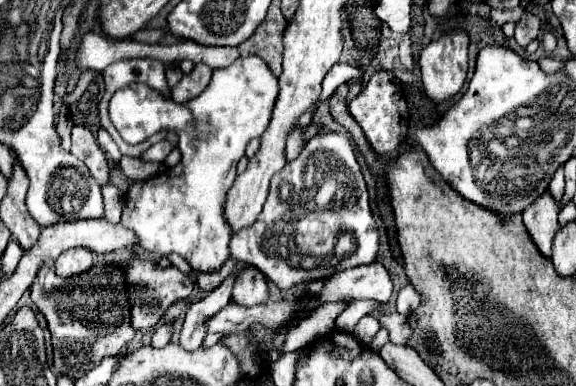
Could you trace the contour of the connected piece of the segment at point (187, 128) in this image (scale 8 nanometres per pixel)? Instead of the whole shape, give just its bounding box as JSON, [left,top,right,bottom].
[110,56,278,272]

